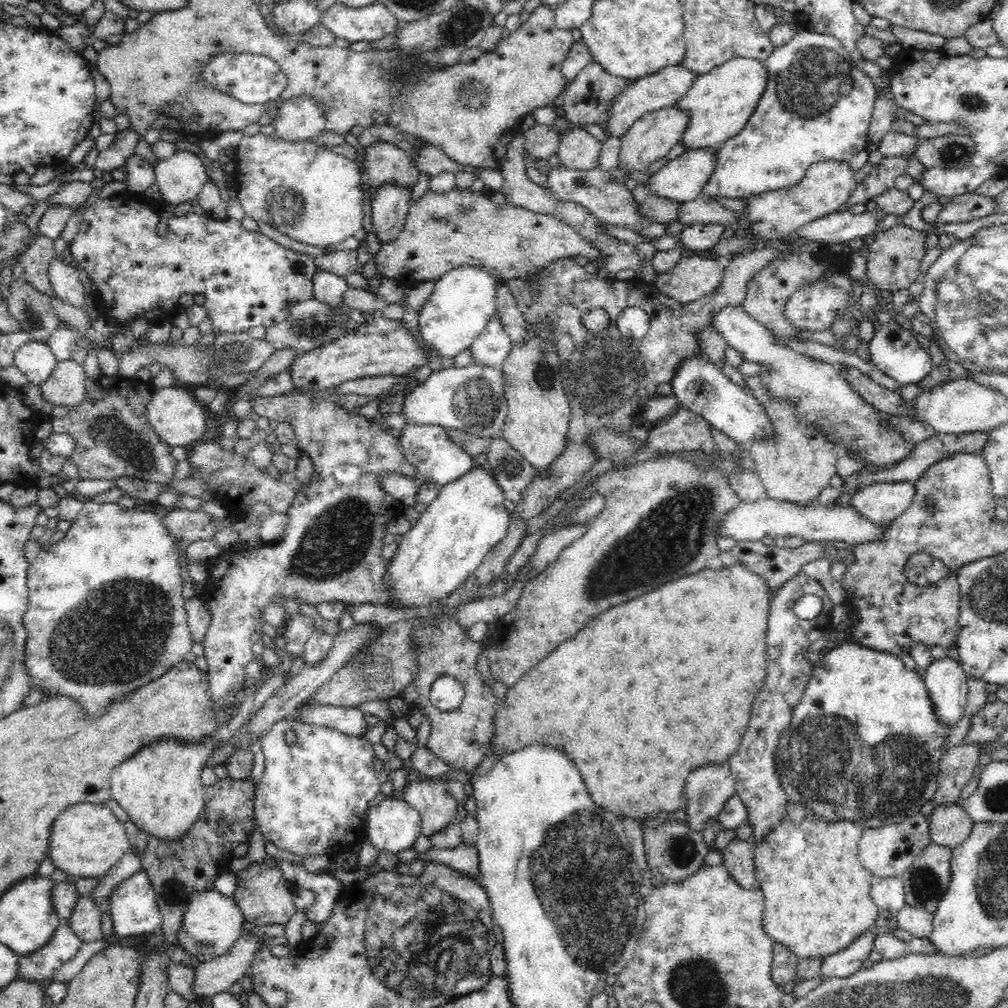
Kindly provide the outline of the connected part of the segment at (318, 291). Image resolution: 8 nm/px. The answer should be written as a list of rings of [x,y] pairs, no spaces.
[[[318,269],[313,278],[313,298],[332,307],[332,311],[343,306],[343,294],[350,286],[343,276]]]

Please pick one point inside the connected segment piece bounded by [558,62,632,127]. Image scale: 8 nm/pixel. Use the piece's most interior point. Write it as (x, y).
(586, 100)

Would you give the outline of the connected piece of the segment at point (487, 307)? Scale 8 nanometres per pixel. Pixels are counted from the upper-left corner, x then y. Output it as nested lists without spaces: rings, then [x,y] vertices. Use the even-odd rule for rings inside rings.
[[[458,266],[435,281],[430,298],[419,310],[419,332],[423,340],[436,350],[439,358],[456,358],[460,352],[468,350],[472,342],[484,332],[488,320],[496,312],[495,286],[499,281],[494,273],[479,266]]]

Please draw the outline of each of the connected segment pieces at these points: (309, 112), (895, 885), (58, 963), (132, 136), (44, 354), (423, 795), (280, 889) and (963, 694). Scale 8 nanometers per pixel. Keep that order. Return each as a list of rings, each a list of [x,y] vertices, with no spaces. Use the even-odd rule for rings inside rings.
[[[310,97],[286,100],[277,108],[275,134],[286,142],[311,140],[325,130],[325,111]]]
[[[898,876],[875,879],[870,888],[870,896],[876,906],[892,914],[897,914],[907,905],[905,894],[903,880]]]
[[[62,919],[48,945],[34,953],[19,955],[17,976],[32,983],[50,982],[54,972],[75,956],[82,944],[70,929],[70,922]]]
[[[130,127],[122,132],[118,130],[109,147],[99,152],[99,157],[92,169],[98,168],[103,173],[116,170],[116,168],[124,169],[124,163],[134,154],[139,138],[139,134],[136,134]]]
[[[40,341],[25,342],[14,355],[13,365],[20,369],[30,382],[39,386],[48,380],[59,361],[47,343]]]
[[[420,778],[404,788],[404,800],[422,817],[421,833],[432,836],[455,821],[459,802],[448,791],[444,782]]]
[[[266,857],[263,863],[252,863],[235,875],[238,886],[233,900],[239,906],[245,921],[257,926],[286,924],[296,914],[297,909],[292,892],[298,886],[284,877],[282,869],[276,865],[272,857]]]
[[[946,657],[932,660],[923,679],[940,724],[954,728],[965,715],[969,676],[960,663]]]

